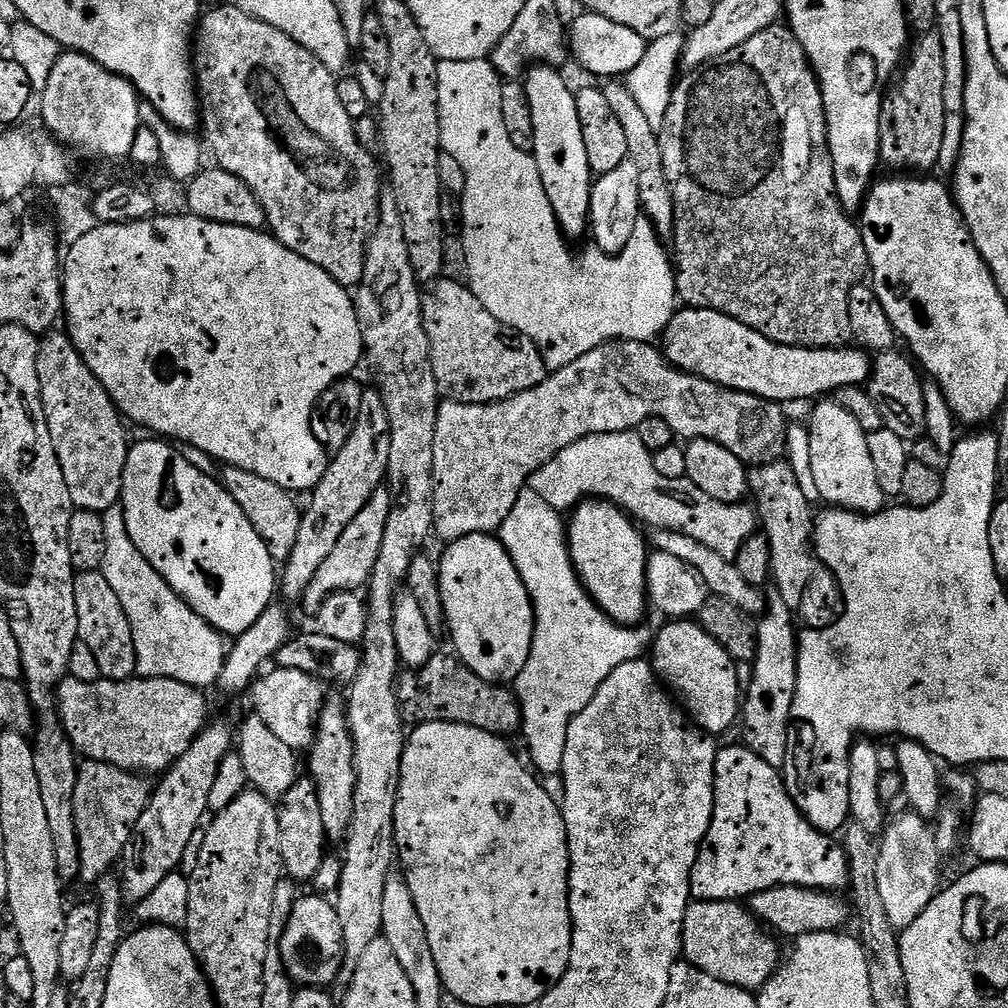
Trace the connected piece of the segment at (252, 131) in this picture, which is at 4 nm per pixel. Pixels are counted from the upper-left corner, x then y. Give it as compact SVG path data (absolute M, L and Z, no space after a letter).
M229 6L229 8L216 8L216 9L214 9L214 10L213 10L213 12L208 12L208 11L205 11L205 12L204 12L204 13L203 13L203 16L202 16L202 19L201 19L201 20L200 20L200 21L199 21L199 24L198 24L198 31L197 31L197 32L196 32L196 33L195 33L195 36L194 36L194 68L195 68L195 71L196 71L196 72L197 72L197 73L198 73L198 99L199 99L199 101L200 101L200 118L201 118L201 121L202 121L202 129L203 129L203 128L204 128L204 136L205 136L205 137L204 137L204 136L203 136L203 139L204 139L204 140L205 140L205 141L206 141L206 144L207 144L207 140L206 140L206 139L208 139L208 144L209 144L209 146L210 146L210 147L212 147L212 152L213 152L213 154L214 154L214 155L216 155L216 160L215 160L215 163L216 163L216 164L217 164L217 165L219 165L219 167L221 167L221 168L224 168L224 169L225 169L225 170L226 170L226 171L227 171L227 172L229 172L229 173L230 173L230 174L234 174L234 175L235 175L235 176L237 176L237 177L238 177L238 178L242 178L242 182L246 182L246 186L250 186L250 187L251 187L251 188L252 188L252 189L253 189L253 190L254 190L254 191L256 191L256 197L257 197L257 198L258 198L258 202L259 202L259 203L260 203L260 204L261 204L261 206L263 206L263 208L264 208L264 218L265 218L265 221L266 221L266 224L267 224L267 227L268 227L268 228L269 228L269 229L270 229L270 232L271 232L271 235L273 235L273 236L275 236L275 237L276 237L276 240L277 240L277 241L278 241L278 242L282 242L282 246L286 246L286 247L287 247L287 248L289 248L289 249L290 249L290 250L294 250L294 254L298 254L298 255L299 255L299 256L301 256L301 257L302 257L302 258L306 258L306 262L314 262L314 266L318 266L318 267L319 267L319 268L321 268L321 269L322 269L322 270L326 270L326 274L330 274L330 278L334 278L334 282L338 282L338 283L339 283L339 284L341 284L341 286L343 286L343 287L344 287L344 288L347 288L347 289L349 289L349 290L352 290L352 289L355 289L355 288L356 288L356 287L357 287L357 285L359 285L359 282L360 282L360 279L361 279L361 278L362 278L362 274L363 274L363 273L364 273L364 263L365 263L365 262L366 262L366 250L367 250L367 249L368 249L368 239L369 239L369 238L371 238L371 237L372 237L372 231L373 231L373 230L374 230L374 229L376 229L376 224L377 224L377 222L379 222L379 221L380 221L380 198L381 198L381 195L382 195L382 187L381 187L381 188L380 188L380 176L381 176L381 180L382 180L382 172L381 172L381 169L380 169L380 172L379 172L379 170L378 170L378 169L376 169L376 160L377 160L377 157L376 157L376 156L375 156L375 155L373 155L373 153L370 153L370 152L367 152L367 151L366 151L366 149L365 149L365 148L364 148L364 147L362 147L362 146L361 146L361 145L360 145L360 143L359 143L359 142L358 142L358 138L357 138L357 137L356 137L356 125L355 125L355 123L354 123L354 121L353 121L353 120L352 120L352 119L351 119L351 118L350 118L350 114L346 114L346 109L345 109L345 108L343 108L343 107L342 107L342 102L341 102L341 101L340 101L340 100L339 100L339 99L338 99L338 86L337 86L337 85L336 85L336 82L337 82L337 77L336 77L336 76L335 76L335 75L334 75L334 73L332 73L332 72L331 72L331 71L330 71L330 70L326 70L326 66L322 66L322 62L318 62L318 58L314 58L314 54L313 54L313 53L312 53L312 52L311 52L311 51L310 51L310 50L306 50L306 49L305 49L305 48L303 48L303 46L302 46L302 45L300 45L300 44L299 44L299 43L298 43L298 42L294 42L294 38L290 38L290 37L289 37L289 36L287 36L287 35L286 35L286 34L282 34L282 30L278 30L278 29L277 29L277 28L275 28L275 27L274 27L274 26L270 26L270 25L269 25L269 24L267 24L267 23L266 23L266 22L262 22L262 21L261 21L261 20L259 20L259 19L258 19L258 18L254 18L254 17L253 17L253 16L248 16L248 15L247 15L247 14L245 14L245 13L244 13L244 11L242 11L242 10L241 10L241 9L240 9L240 8L238 8L238 7L235 7L235 6Z

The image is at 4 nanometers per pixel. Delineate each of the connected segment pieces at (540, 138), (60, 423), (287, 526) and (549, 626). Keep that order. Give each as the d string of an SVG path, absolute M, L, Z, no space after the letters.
M533 66L528 69L523 86L526 98L529 99L530 112L533 114L534 146L532 155L536 157L538 174L542 174L542 186L546 186L546 198L550 198L550 206L554 206L556 221L565 237L580 236L589 231L591 214L591 192L594 174L590 170L590 162L586 162L586 142L582 142L582 122L578 122L578 106L576 92L568 89L568 84L559 76L552 66Z
M53 330L40 340L38 382L46 414L46 426L50 430L50 438L58 454L58 462L62 466L62 478L66 478L66 486L70 490L73 509L101 514L113 511L120 504L130 439L128 440L127 434L124 433L126 424L120 411L116 409L116 404L106 394L102 382L94 378L90 366L86 366L82 354L78 354L67 331Z
M225 467L222 472L224 488L242 506L242 514L250 518L250 526L258 530L258 534L267 542L272 559L283 562L294 550L294 542L298 538L301 505L296 505L297 497L287 492L282 486L274 486L274 482L266 482L266 478L258 478L258 474L250 474L250 470Z
M525 487L518 494L518 502L514 502L514 510L502 522L498 529L498 539L510 554L518 574L532 600L532 608L536 612L536 629L532 639L530 658L514 681L514 691L520 702L520 718L522 721L522 737L528 743L528 752L532 755L530 764L537 773L552 776L563 773L562 758L566 758L566 734L570 722L594 698L596 691L622 666L631 660L639 660L649 651L654 639L653 629L645 626L625 626L611 620L596 605L595 600L580 583L580 575L572 564L572 555L568 549L566 520L557 512L550 502L538 498L534 490Z

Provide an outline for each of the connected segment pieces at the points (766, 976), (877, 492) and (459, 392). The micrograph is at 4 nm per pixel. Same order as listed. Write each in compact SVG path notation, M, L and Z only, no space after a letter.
M695 901L689 905L684 919L682 954L687 963L711 977L756 992L776 975L782 962L782 952L780 956L774 939L739 901Z
M821 399L816 406L808 420L808 468L817 494L825 500L825 505L833 508L846 508L863 515L883 511L888 497L878 481L867 432L835 399Z
M441 278L423 293L422 310L426 338L430 338L430 354L434 366L434 378L444 400L453 400L463 404L496 404L500 400L509 400L511 396L522 394L548 379L550 369L544 364L542 354L530 338L520 332L511 331L472 293L467 283Z

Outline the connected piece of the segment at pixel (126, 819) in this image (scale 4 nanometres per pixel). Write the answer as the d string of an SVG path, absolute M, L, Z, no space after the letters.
M85 759L79 765L78 786L74 794L76 833L80 843L80 875L88 886L94 886L112 868L121 863L138 818L148 805L150 784L143 775L122 770L113 764Z

